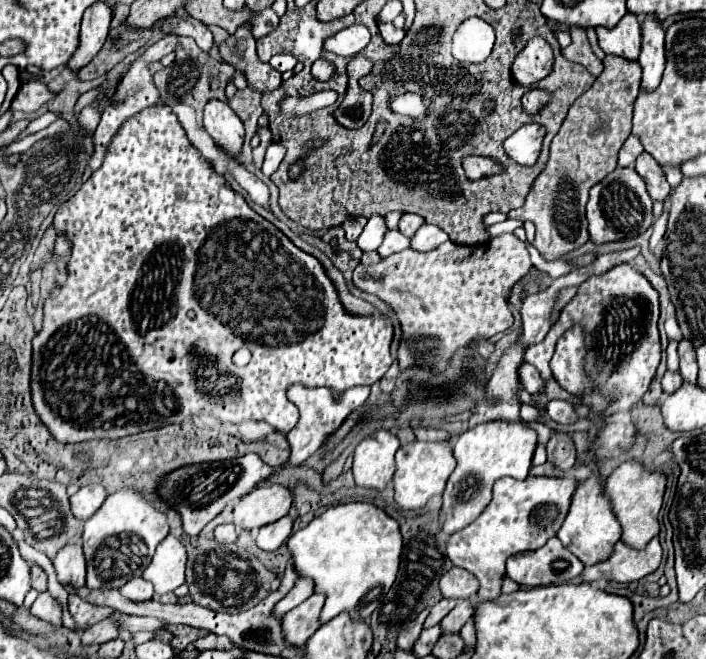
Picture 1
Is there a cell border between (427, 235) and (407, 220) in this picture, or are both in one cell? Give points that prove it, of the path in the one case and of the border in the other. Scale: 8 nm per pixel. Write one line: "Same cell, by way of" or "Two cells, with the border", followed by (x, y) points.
Two cells, with the border (411, 239), (412, 236), (416, 234), (416, 232), (422, 226), (425, 226), (427, 223)

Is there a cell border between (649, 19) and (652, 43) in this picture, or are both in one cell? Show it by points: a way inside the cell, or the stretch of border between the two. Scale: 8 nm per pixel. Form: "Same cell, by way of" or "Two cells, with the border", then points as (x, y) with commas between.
Same cell, by way of (651, 31)

